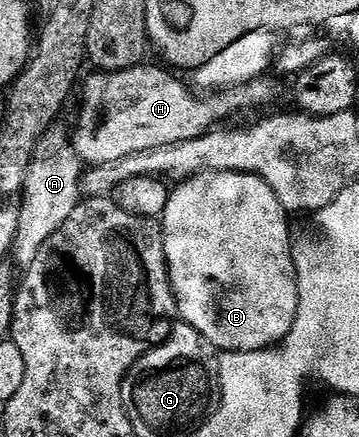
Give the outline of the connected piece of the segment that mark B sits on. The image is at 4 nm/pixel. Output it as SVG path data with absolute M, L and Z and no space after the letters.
M205 172L202 176L193 176L191 180L181 181L171 191L170 201L162 212L160 223L174 300L178 304L181 319L191 324L215 349L228 352L259 352L261 348L273 348L292 330L292 322L296 322L298 309L298 276L294 273L292 231L290 232L290 224L286 219L286 207L280 202L280 198L276 198L272 186L268 186L268 182L262 177L249 176L246 172Z

